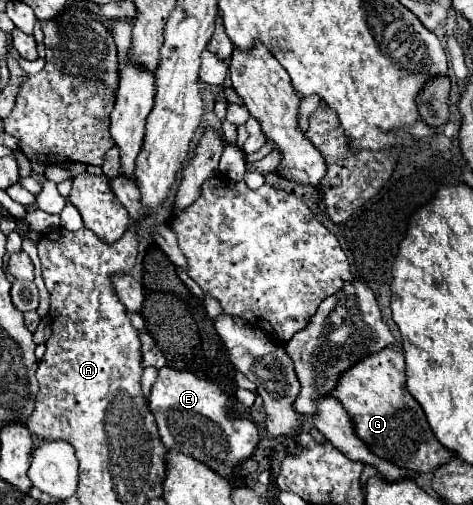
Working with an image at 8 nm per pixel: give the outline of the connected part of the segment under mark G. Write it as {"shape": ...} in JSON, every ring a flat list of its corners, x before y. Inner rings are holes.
{"shape":[[386,347,380,353,358,361,350,371,340,375,334,395,352,417,356,435,366,443,366,447,370,445,374,455,386,461,392,459,394,465,402,469,408,467,414,473,434,471,454,457,454,453,438,443,422,407,410,395,406,387,406,363,400,351]]}

